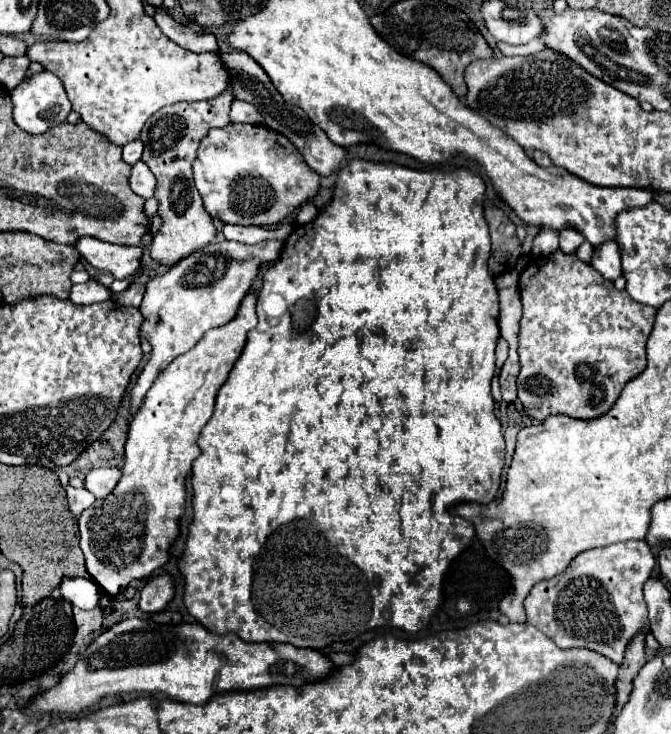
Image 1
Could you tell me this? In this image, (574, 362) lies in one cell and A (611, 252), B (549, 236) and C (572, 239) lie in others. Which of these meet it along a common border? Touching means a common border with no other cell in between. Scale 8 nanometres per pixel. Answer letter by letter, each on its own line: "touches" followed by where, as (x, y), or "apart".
A: touches (600, 272)
B: touches (544, 256)
C: touches (566, 253)

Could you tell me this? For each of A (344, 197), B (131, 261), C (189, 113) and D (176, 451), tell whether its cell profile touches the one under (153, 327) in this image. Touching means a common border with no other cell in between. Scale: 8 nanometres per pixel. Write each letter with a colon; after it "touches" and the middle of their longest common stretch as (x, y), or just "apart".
A: touches (280, 251)
B: apart
C: touches (194, 251)
D: touches (189, 351)

